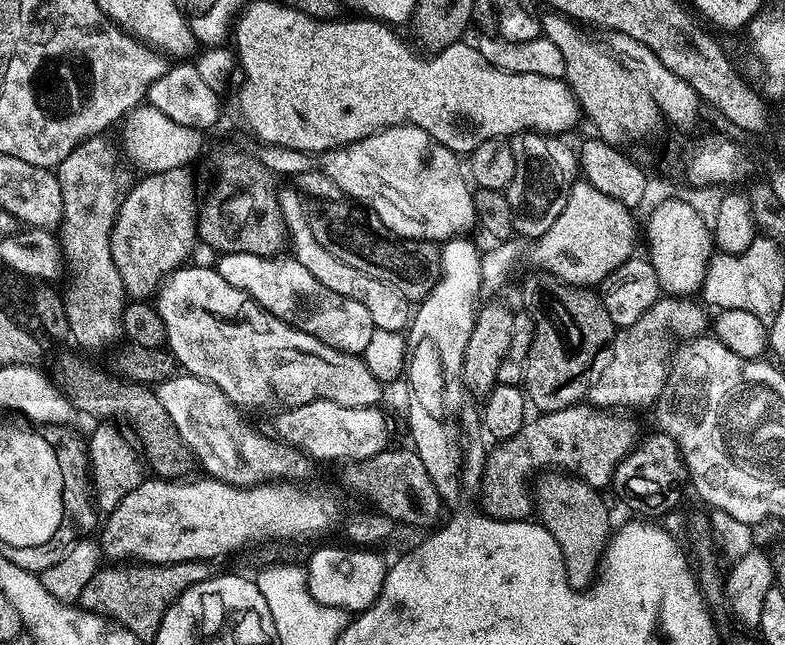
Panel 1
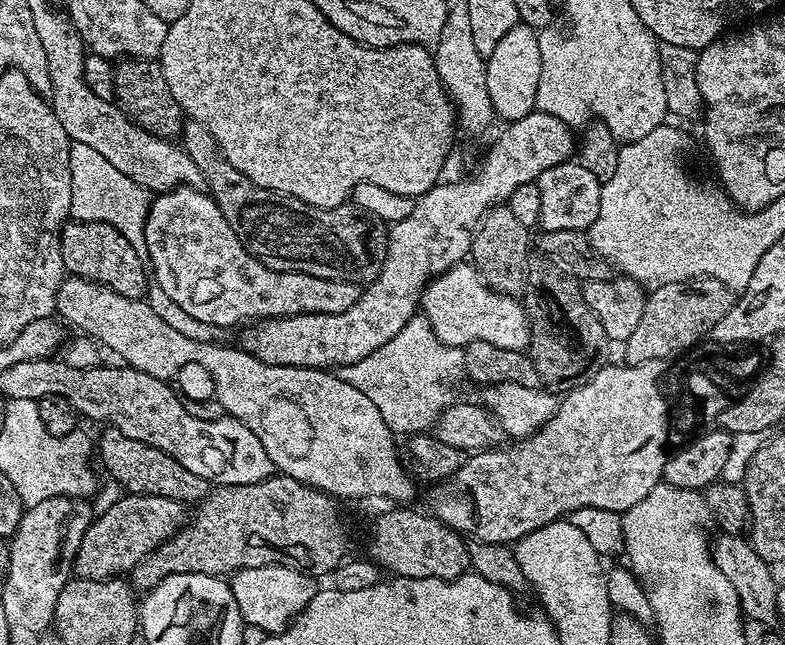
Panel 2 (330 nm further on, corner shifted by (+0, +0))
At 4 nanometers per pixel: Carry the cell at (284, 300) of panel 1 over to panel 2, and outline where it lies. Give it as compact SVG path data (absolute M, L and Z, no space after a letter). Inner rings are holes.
M181 186L161 192L149 203L146 218L147 263L150 265L154 283L162 286L178 306L182 306L187 319L197 320L200 324L213 324L216 328L232 328L239 320L255 322L271 320L273 316L297 316L298 314L338 314L350 310L358 302L361 285L314 278L311 274L297 272L275 272L262 262L258 262L242 246L238 234L230 230L230 222L222 218L207 191L200 188Z

